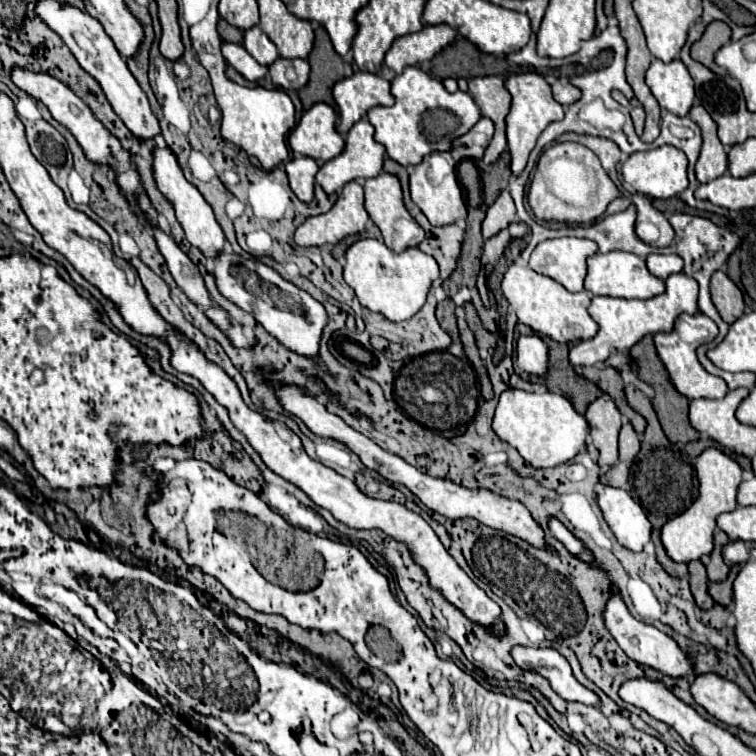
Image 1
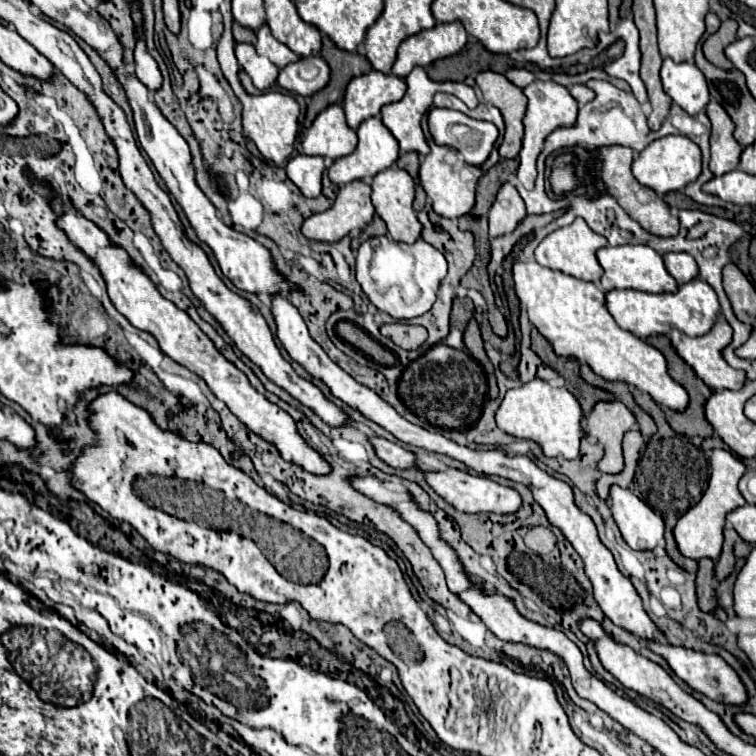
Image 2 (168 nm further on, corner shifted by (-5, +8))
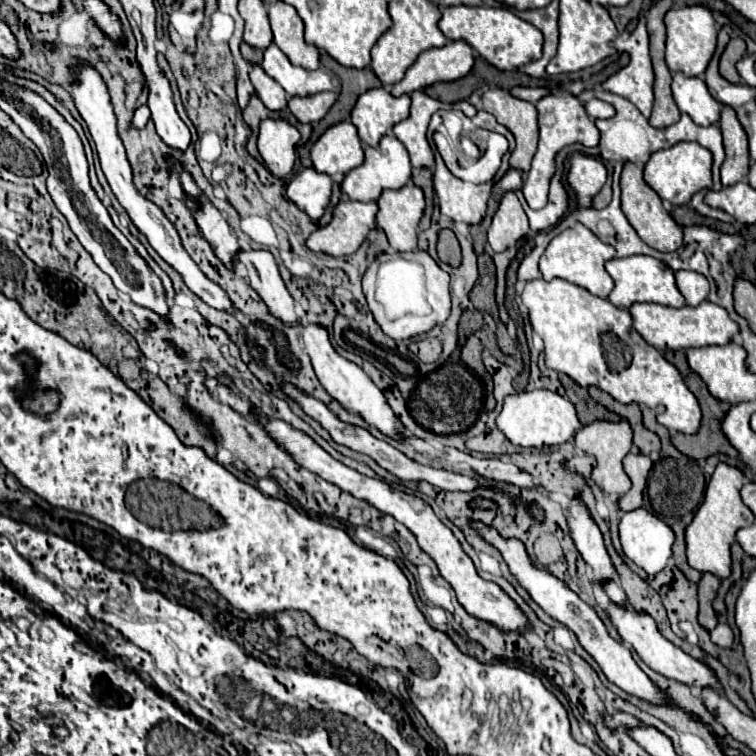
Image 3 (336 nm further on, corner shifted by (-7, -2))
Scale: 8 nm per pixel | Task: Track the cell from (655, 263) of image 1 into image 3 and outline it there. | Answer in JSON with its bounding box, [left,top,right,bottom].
[676,271,708,305]

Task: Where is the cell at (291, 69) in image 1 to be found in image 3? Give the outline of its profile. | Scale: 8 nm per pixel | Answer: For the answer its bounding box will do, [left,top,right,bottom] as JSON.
[288,91,336,123]

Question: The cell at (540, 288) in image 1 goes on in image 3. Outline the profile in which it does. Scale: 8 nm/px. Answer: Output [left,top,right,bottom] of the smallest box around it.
[522,279,700,433]

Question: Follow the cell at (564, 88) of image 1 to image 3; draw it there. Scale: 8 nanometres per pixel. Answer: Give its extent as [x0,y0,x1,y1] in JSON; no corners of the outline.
[584,99,614,119]

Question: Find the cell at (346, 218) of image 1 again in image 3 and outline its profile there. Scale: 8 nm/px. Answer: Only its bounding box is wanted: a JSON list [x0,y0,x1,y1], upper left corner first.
[308,201,376,257]

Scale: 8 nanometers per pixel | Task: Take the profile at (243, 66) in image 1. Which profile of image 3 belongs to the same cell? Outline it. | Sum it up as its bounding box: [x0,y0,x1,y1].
[250,65,286,111]

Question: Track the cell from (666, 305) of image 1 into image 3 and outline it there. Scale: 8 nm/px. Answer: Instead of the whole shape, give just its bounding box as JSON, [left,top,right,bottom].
[630,301,738,351]

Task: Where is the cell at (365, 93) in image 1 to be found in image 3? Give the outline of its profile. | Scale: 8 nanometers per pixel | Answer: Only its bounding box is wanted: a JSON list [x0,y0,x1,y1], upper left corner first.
[352,87,410,145]

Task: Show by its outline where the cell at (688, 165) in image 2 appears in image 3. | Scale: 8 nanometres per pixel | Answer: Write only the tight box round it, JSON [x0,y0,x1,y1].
[644,143,712,205]

